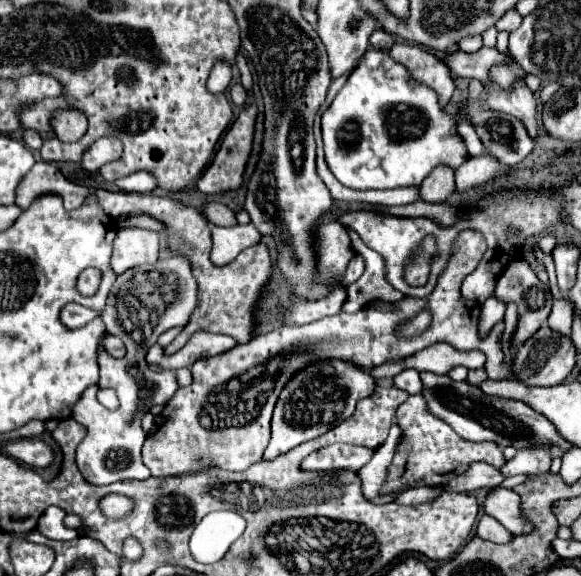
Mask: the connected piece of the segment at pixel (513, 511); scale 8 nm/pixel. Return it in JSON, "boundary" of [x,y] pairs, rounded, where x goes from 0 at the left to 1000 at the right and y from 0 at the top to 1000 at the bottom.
{"boundary":[[[850,851],[836,865],[836,892],[854,899],[867,917],[874,917],[885,931],[912,927],[919,917],[916,906],[898,892],[895,861],[885,851]]]}

